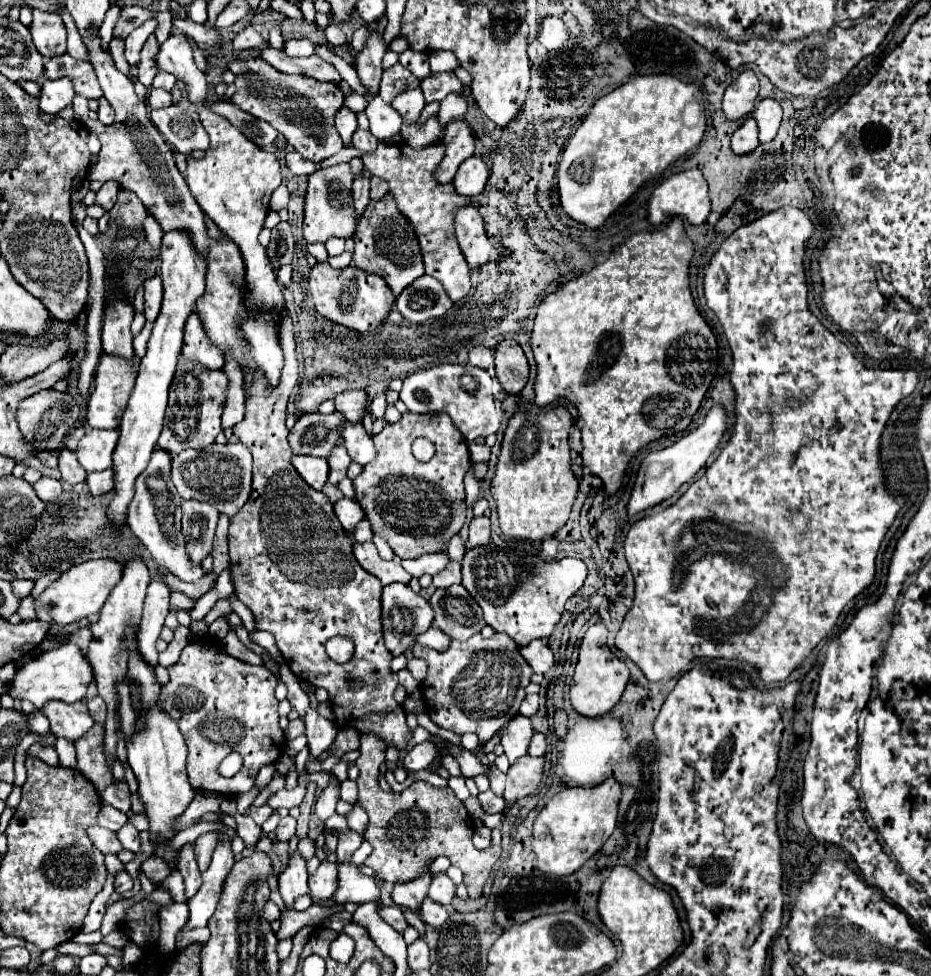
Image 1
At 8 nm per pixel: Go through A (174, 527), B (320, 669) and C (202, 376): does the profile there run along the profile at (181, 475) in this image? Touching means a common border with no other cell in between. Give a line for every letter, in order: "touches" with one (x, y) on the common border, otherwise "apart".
A: touches (172, 480)
B: touches (243, 504)
C: touches (193, 448)

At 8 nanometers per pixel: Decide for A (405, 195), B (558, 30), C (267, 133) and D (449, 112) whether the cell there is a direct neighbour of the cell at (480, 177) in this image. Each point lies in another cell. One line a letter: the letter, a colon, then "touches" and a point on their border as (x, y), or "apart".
A: touches (458, 192)
B: apart
C: apart
D: apart

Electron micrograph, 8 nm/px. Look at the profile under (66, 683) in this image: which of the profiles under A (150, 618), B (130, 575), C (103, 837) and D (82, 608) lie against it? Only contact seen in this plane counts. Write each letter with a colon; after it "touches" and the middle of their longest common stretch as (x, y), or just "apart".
A: apart
B: touches (90, 666)
C: apart
D: apart

